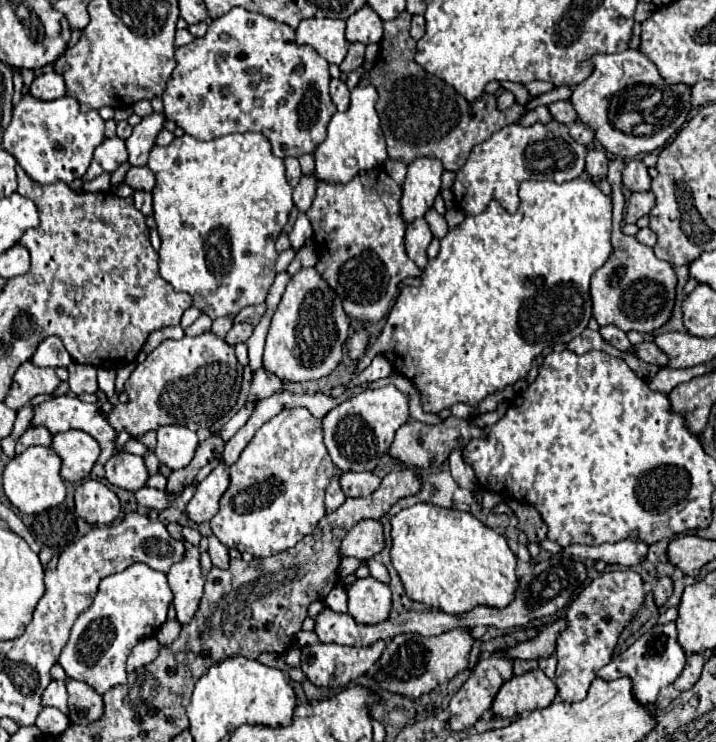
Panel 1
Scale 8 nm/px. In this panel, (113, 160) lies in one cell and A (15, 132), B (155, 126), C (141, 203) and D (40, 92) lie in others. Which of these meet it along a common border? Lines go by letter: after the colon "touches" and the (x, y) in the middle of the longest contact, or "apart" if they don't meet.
A: touches (91, 158)
B: touches (126, 150)
C: apart
D: apart

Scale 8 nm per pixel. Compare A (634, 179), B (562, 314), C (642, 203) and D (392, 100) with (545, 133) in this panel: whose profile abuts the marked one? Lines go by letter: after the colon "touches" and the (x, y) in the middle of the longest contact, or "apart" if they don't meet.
A: apart
B: touches (519, 196)
C: apart
D: touches (483, 142)

